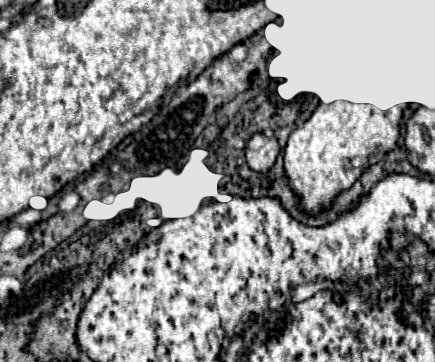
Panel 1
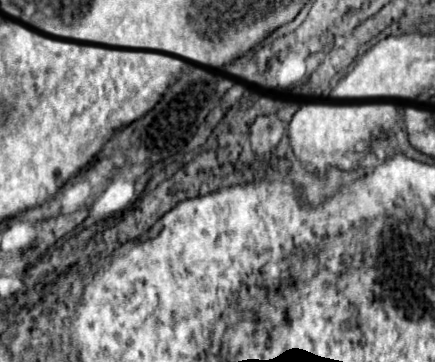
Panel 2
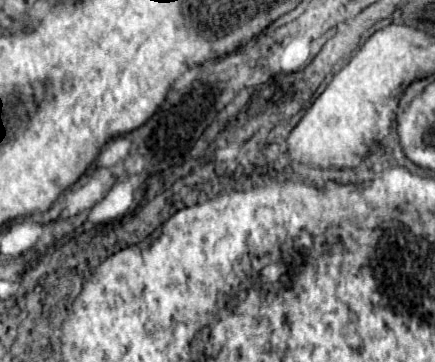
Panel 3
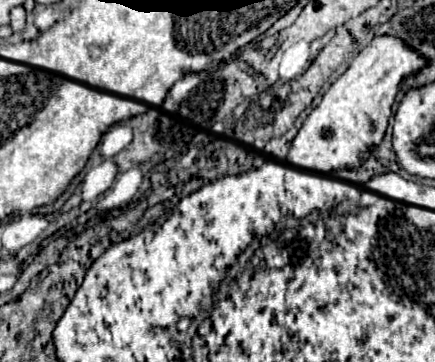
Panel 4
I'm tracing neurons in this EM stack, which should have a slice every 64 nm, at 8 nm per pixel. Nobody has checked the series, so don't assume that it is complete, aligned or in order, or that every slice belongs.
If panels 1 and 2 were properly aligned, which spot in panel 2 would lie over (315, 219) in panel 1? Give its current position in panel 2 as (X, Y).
(317, 211)

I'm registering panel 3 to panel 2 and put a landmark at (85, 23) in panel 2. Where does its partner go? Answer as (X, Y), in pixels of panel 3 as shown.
(87, 12)

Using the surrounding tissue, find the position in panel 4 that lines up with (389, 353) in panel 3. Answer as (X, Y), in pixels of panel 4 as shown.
(392, 343)

